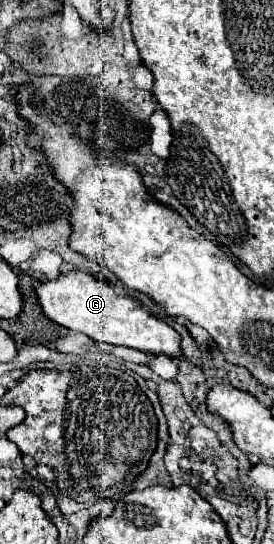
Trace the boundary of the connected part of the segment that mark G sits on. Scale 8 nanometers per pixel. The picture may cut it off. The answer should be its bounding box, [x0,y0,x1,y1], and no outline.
[35,270,183,360]

